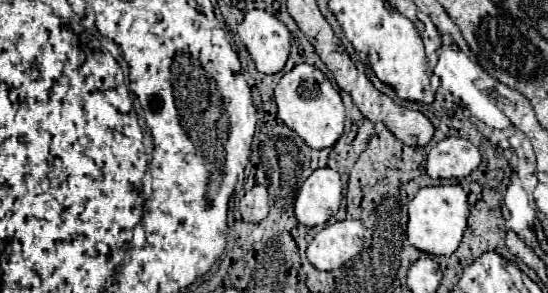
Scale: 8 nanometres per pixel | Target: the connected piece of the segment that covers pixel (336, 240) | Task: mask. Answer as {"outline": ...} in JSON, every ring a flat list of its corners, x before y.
{"outline":[[345,219,323,227,307,247,309,263,319,271,333,271,363,249,363,223]]}

